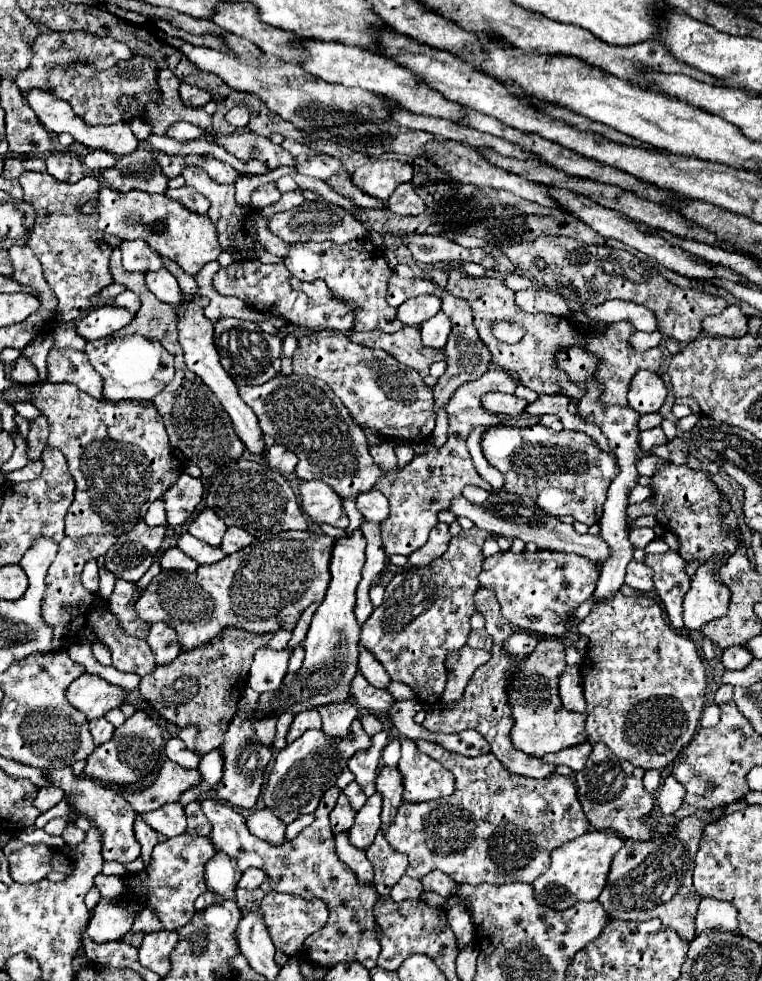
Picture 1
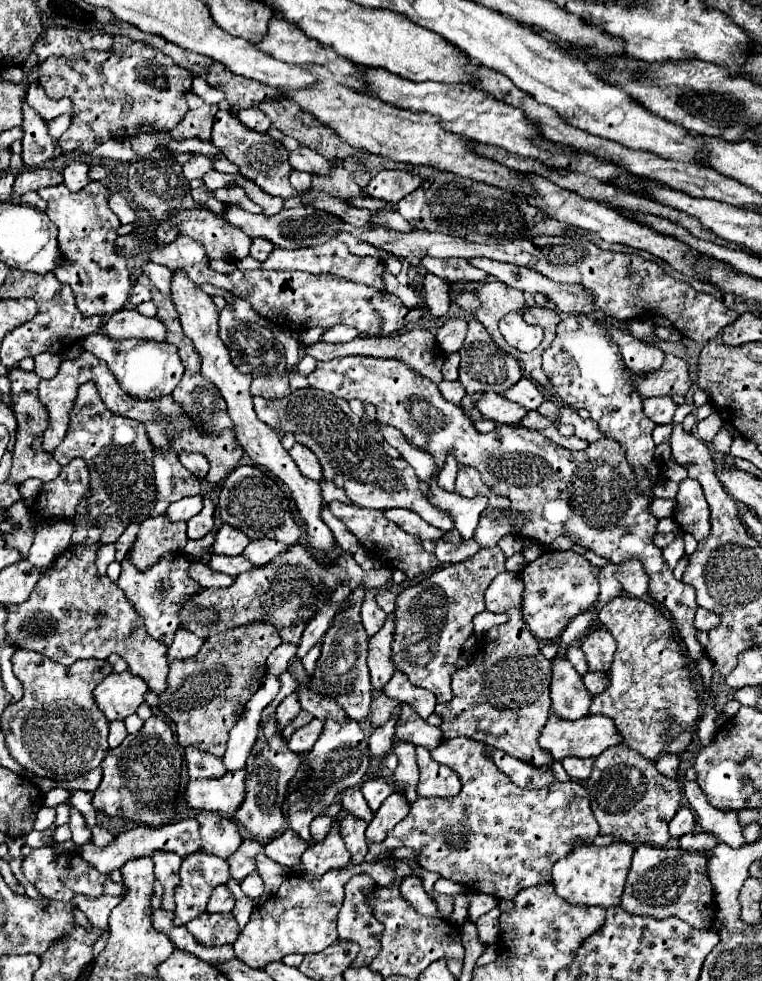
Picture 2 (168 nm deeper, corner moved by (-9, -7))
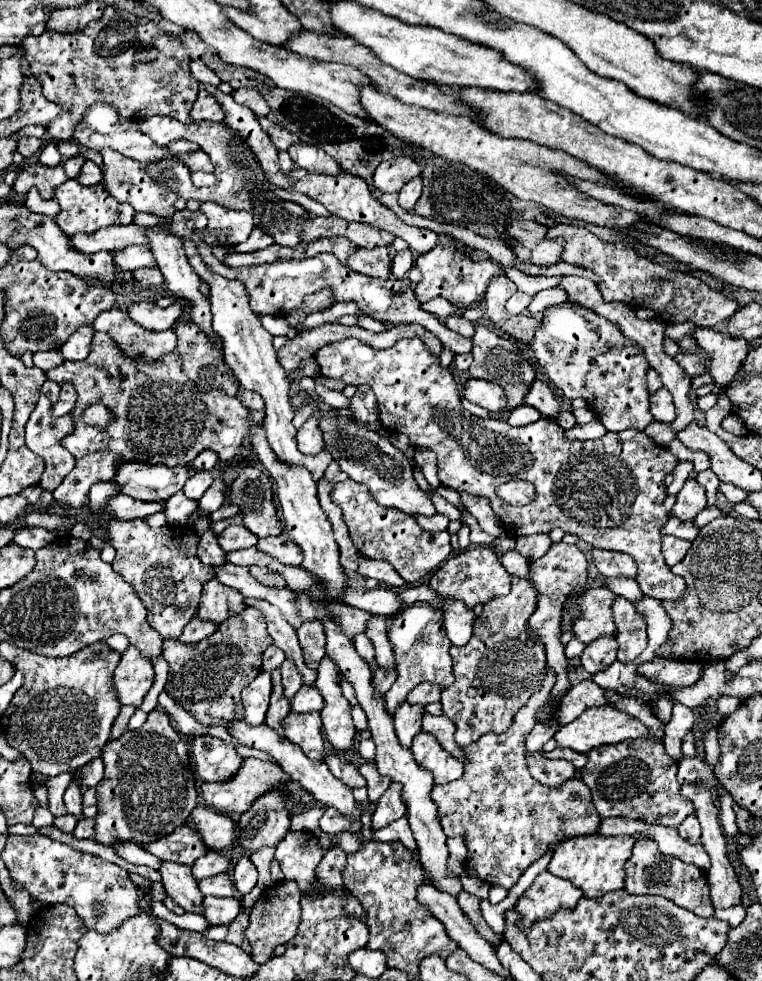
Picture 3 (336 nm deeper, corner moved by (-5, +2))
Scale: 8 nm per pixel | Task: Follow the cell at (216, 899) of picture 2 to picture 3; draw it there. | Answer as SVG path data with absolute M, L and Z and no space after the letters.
M228 874L200 880L200 892L204 896L234 896L234 884Z

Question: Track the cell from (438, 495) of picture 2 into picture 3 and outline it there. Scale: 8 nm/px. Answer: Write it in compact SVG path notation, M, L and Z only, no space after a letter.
M416 448L414 450L414 460L418 464L418 468L422 470L426 482L433 488L438 488L441 485L437 477L437 457L432 450L426 450L426 448Z

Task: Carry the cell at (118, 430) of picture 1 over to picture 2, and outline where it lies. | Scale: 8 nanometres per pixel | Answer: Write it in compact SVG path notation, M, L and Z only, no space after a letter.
M86 383L80 387L72 409L70 429L52 457L62 465L80 457L90 469L90 485L94 493L92 509L88 509L88 517L76 521L72 533L74 545L94 545L100 541L100 527L96 525L96 517L100 515L120 513L128 523L142 523L148 517L162 515L170 503L200 493L198 477L180 463L176 453L156 453L152 445L148 445L144 425L114 415L100 401L98 393L86 393Z

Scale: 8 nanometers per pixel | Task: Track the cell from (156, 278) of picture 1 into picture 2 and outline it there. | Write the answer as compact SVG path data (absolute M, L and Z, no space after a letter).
M148 261L144 267L142 267L144 275L164 293L164 295L170 295L170 281L172 281L172 271L164 265L156 265L152 261Z

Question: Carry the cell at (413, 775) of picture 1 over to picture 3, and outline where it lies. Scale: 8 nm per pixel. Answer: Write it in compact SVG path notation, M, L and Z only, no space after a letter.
M420 732L416 734L416 740L412 742L412 754L414 760L430 770L434 774L434 784L448 784L462 776L462 762L454 756L448 756L448 752L436 742L432 734Z

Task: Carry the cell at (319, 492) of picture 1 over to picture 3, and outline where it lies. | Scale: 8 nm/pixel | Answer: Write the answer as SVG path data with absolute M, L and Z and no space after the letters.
M354 480L338 482L332 492L332 502L342 508L344 522L348 526L350 538L358 552L364 558L376 558L390 562L396 572L410 584L426 576L430 570L440 566L452 552L450 534L448 532L426 532L418 526L412 516L404 516L404 512L396 512L396 508L378 506L372 494L364 484L356 484Z

